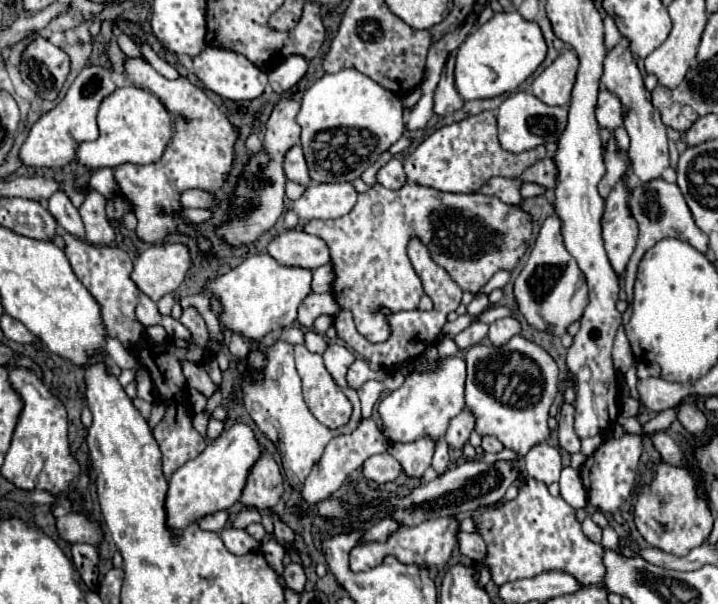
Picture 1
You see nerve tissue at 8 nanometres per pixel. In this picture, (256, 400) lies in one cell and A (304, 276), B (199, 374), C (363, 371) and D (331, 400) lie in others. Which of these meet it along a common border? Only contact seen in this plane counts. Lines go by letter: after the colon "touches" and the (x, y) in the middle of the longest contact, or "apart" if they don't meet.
A: touches (243, 335)
B: apart
C: touches (346, 376)
D: touches (334, 381)

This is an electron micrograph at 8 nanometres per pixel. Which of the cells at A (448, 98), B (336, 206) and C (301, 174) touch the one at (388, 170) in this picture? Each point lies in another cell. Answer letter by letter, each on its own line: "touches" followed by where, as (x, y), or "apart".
A: apart
B: apart
C: apart

